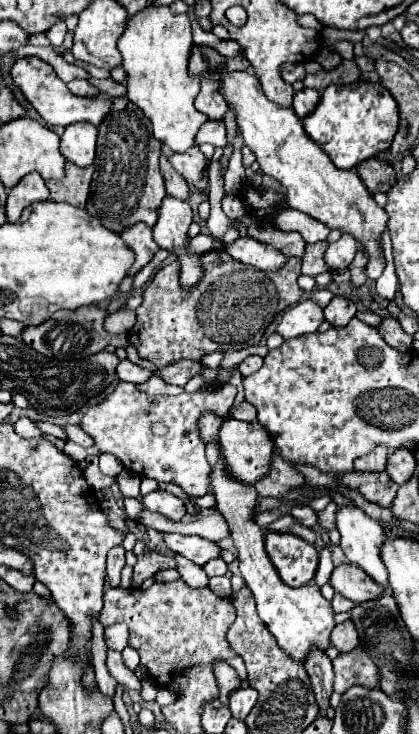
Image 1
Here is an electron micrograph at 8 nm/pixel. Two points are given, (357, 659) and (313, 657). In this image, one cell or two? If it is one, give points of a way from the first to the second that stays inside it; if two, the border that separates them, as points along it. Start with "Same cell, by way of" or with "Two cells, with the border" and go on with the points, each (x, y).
Two cells, with the border (332, 662), (335, 674), (333, 681), (333, 690)

